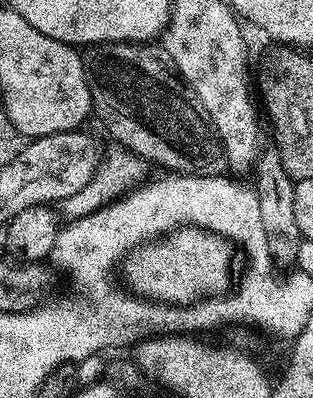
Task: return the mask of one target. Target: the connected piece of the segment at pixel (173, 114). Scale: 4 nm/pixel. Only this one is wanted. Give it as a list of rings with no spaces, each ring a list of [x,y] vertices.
[[[102,43],[87,48],[86,54],[84,55],[84,72],[86,73],[86,81],[90,89],[95,118],[98,117],[104,122],[105,129],[120,142],[119,146],[123,150],[132,151],[136,155],[141,155],[142,158],[148,160],[149,164],[156,166],[157,163],[160,167],[169,167],[166,168],[169,172],[183,173],[185,175],[214,175],[223,172],[225,170],[223,167],[226,167],[224,149],[211,122],[206,121],[203,107],[197,104],[191,87],[181,79],[179,71],[173,67],[171,59],[164,54],[159,46],[152,46],[156,45],[145,45],[143,43]]]

